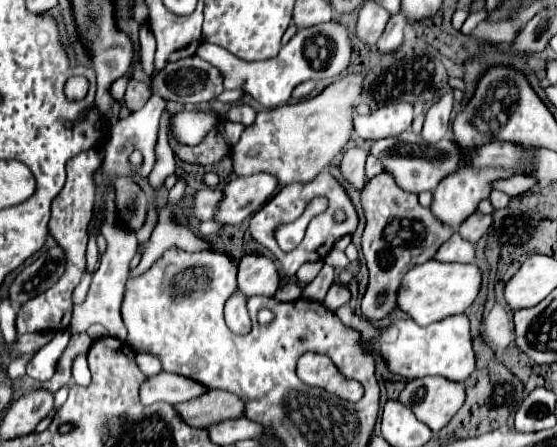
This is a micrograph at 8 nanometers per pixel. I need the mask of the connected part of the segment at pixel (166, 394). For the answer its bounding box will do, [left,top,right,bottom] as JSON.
[141,372,209,406]

